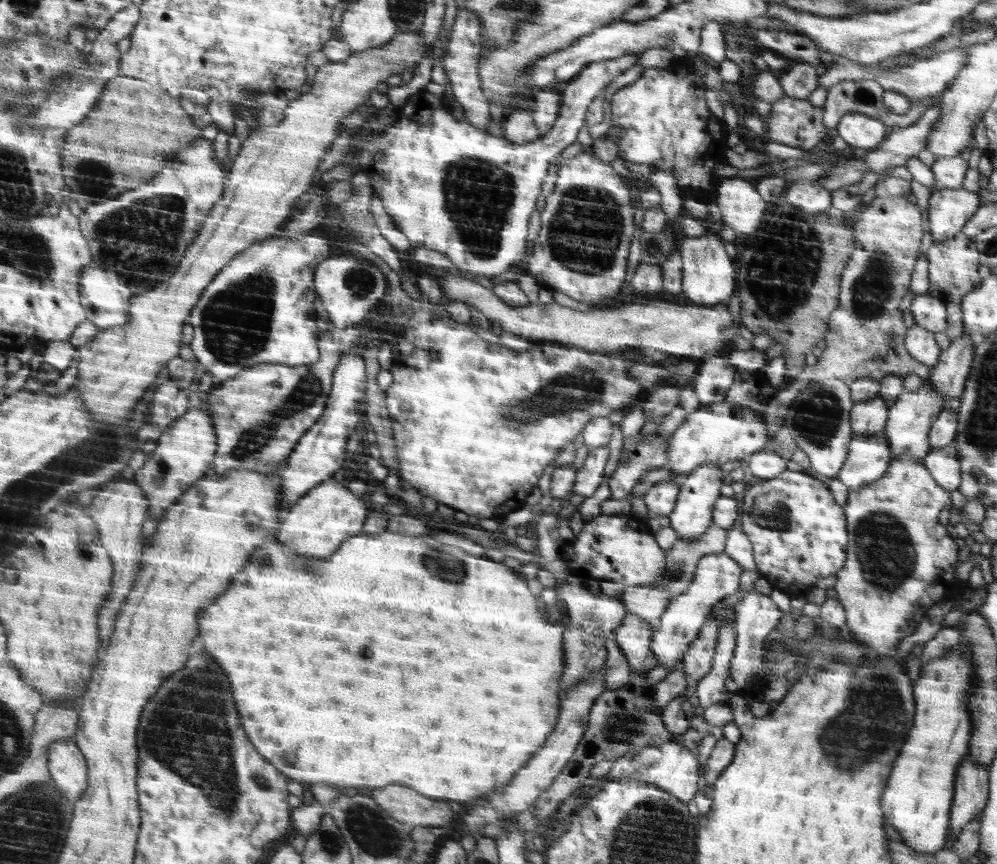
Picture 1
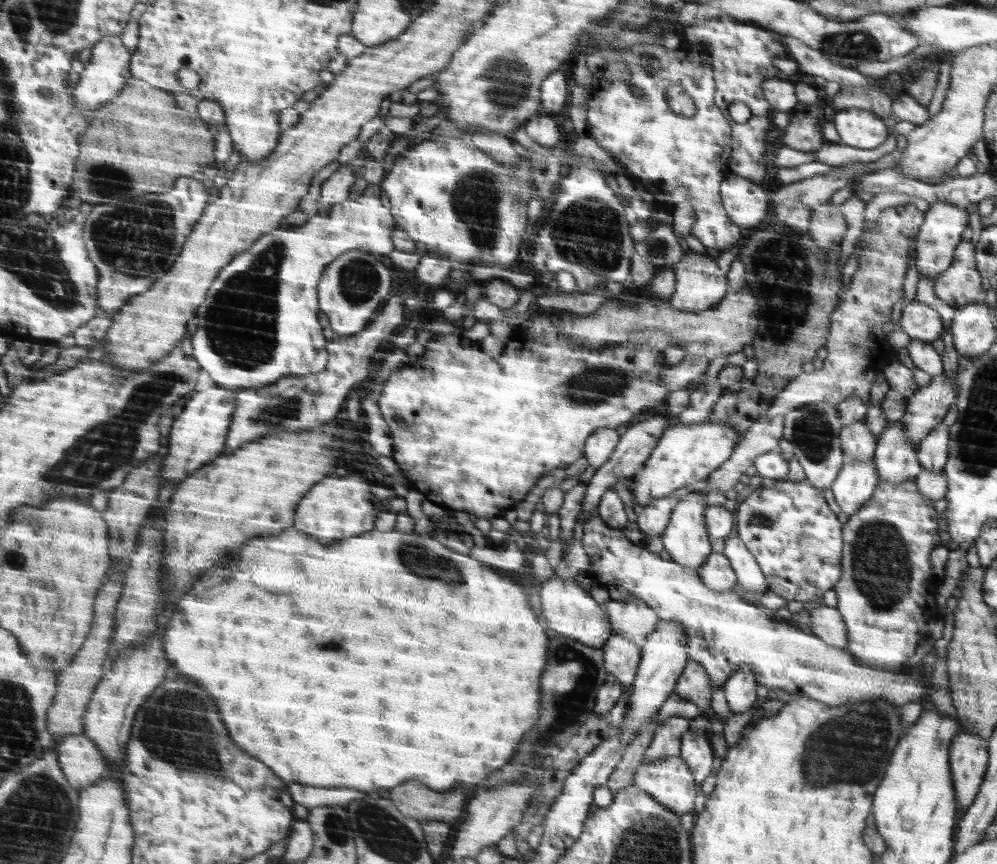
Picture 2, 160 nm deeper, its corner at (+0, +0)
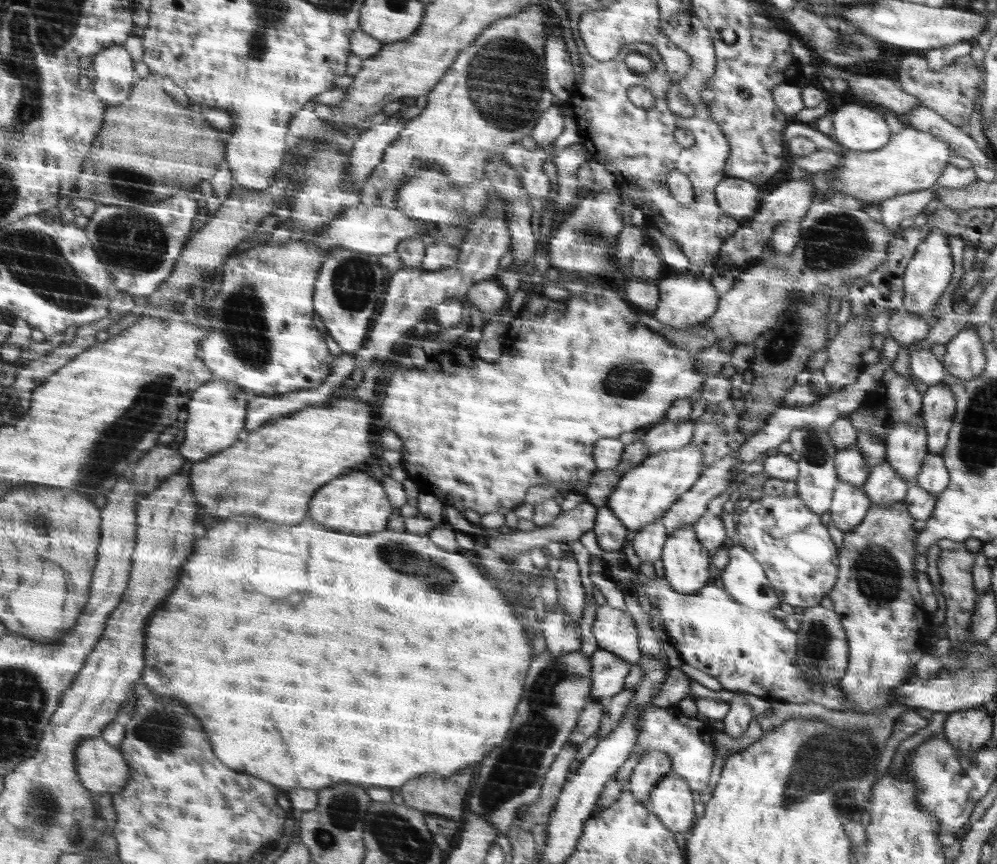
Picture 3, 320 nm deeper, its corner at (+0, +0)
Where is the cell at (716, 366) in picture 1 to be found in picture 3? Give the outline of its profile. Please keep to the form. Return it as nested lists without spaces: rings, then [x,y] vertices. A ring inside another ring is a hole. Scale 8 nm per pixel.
[[[684,420],[680,422],[663,421],[662,424],[655,425],[654,428],[647,429],[643,436],[643,442],[649,456],[663,450],[679,450],[685,444],[691,442],[695,421]]]

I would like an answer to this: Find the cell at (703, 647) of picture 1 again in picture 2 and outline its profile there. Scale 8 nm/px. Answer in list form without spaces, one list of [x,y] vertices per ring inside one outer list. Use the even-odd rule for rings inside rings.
[[[689,661],[677,680],[676,692],[682,700],[696,704],[703,714],[701,716],[707,717],[711,714],[711,680],[702,665]]]

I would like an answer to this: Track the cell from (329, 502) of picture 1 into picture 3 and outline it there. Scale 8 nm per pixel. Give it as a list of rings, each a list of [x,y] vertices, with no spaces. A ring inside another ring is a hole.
[[[356,472],[350,476],[340,476],[338,480],[326,484],[326,488],[322,488],[318,496],[314,496],[314,504],[310,504],[309,514],[308,518],[314,518],[338,532],[375,533],[386,528],[388,518],[392,514],[392,506],[378,480],[374,480],[366,472]]]

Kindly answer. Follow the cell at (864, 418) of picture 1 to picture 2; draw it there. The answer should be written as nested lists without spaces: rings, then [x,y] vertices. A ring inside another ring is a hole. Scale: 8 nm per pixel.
[[[865,419],[850,426],[843,426],[839,439],[845,458],[873,460],[876,454],[877,438],[868,430]]]

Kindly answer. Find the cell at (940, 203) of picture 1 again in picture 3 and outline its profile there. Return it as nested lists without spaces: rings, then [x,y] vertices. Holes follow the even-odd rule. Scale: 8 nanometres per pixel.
[[[933,226],[925,241],[916,248],[903,276],[903,307],[914,316],[927,316],[928,310],[936,306],[942,292],[948,288],[952,278],[952,254],[948,248],[945,229]]]

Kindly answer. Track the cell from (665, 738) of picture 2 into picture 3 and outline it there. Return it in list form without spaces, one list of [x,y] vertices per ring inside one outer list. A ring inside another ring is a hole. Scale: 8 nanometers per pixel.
[[[651,750],[642,756],[634,767],[627,784],[628,790],[648,805],[650,794],[656,783],[660,782],[660,779],[669,774],[671,770],[670,757],[665,752]]]

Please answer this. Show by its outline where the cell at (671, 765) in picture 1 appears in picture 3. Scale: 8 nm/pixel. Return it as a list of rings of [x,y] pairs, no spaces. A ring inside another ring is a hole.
[[[672,770],[656,783],[649,804],[673,834],[686,834],[694,824],[694,802],[688,781]]]

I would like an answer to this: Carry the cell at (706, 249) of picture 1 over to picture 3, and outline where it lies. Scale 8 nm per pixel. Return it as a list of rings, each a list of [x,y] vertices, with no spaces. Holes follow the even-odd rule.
[[[680,272],[675,276],[663,278],[659,282],[660,300],[657,309],[653,312],[653,317],[673,329],[694,328],[697,324],[701,324],[708,320],[716,312],[716,304],[718,304],[718,294],[716,290],[710,286],[710,282],[706,278],[692,276],[686,272]]]

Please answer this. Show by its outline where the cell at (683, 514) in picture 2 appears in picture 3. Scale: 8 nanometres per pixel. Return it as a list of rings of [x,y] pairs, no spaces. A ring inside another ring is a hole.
[[[689,524],[668,536],[665,540],[661,560],[664,564],[665,579],[682,595],[698,593],[708,582],[708,576],[710,576],[710,550],[700,543],[695,529]]]

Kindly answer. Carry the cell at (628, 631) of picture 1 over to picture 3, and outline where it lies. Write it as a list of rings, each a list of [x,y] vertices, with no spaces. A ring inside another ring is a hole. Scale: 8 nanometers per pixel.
[[[604,648],[597,649],[592,658],[592,702],[607,702],[611,696],[620,693],[624,688],[625,678],[633,670],[633,666],[628,661],[622,661],[618,654],[608,652]]]

